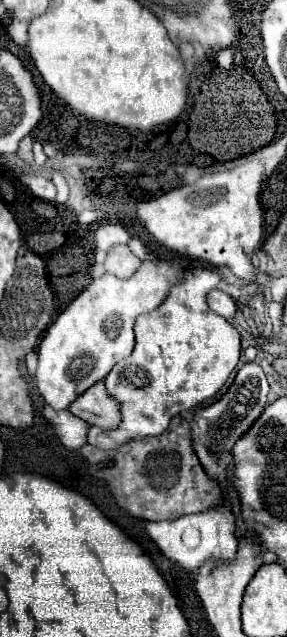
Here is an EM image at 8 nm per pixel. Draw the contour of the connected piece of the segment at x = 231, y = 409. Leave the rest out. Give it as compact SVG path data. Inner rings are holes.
M244 363L230 385L230 389L224 393L224 397L210 407L198 409L192 421L192 441L194 441L194 451L200 457L204 469L222 485L226 479L226 469L232 465L232 455L230 449L236 443L236 437L260 417L260 413L266 407L266 395L268 395L268 381L258 363Z

